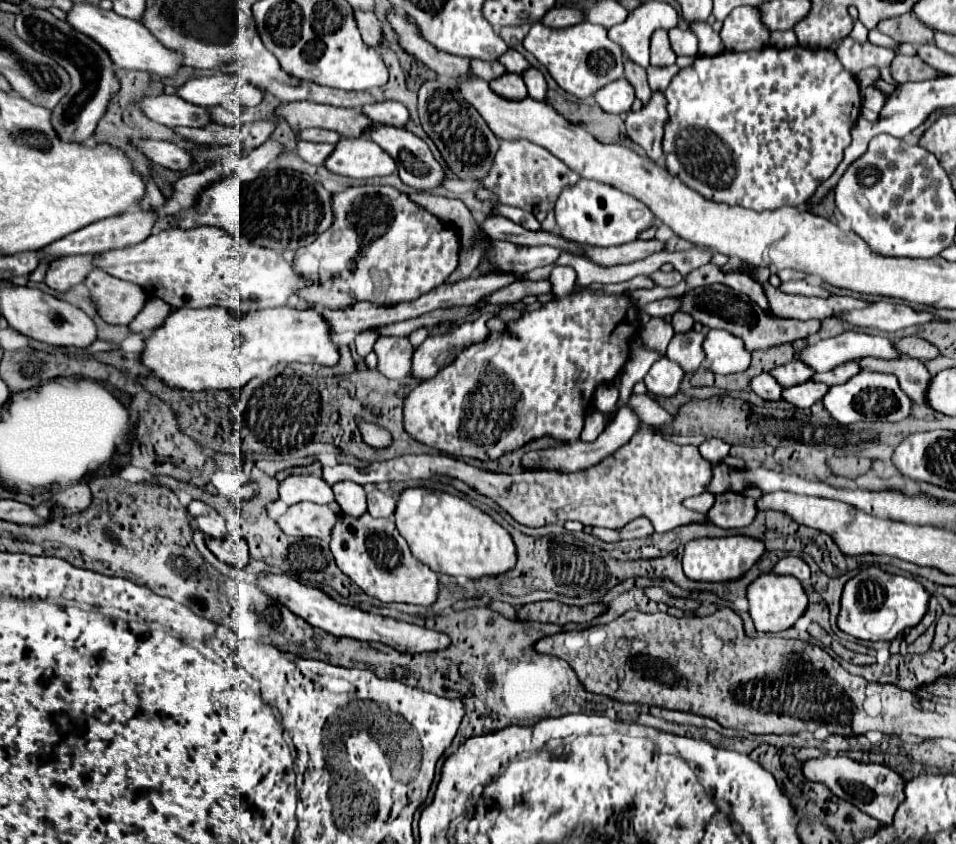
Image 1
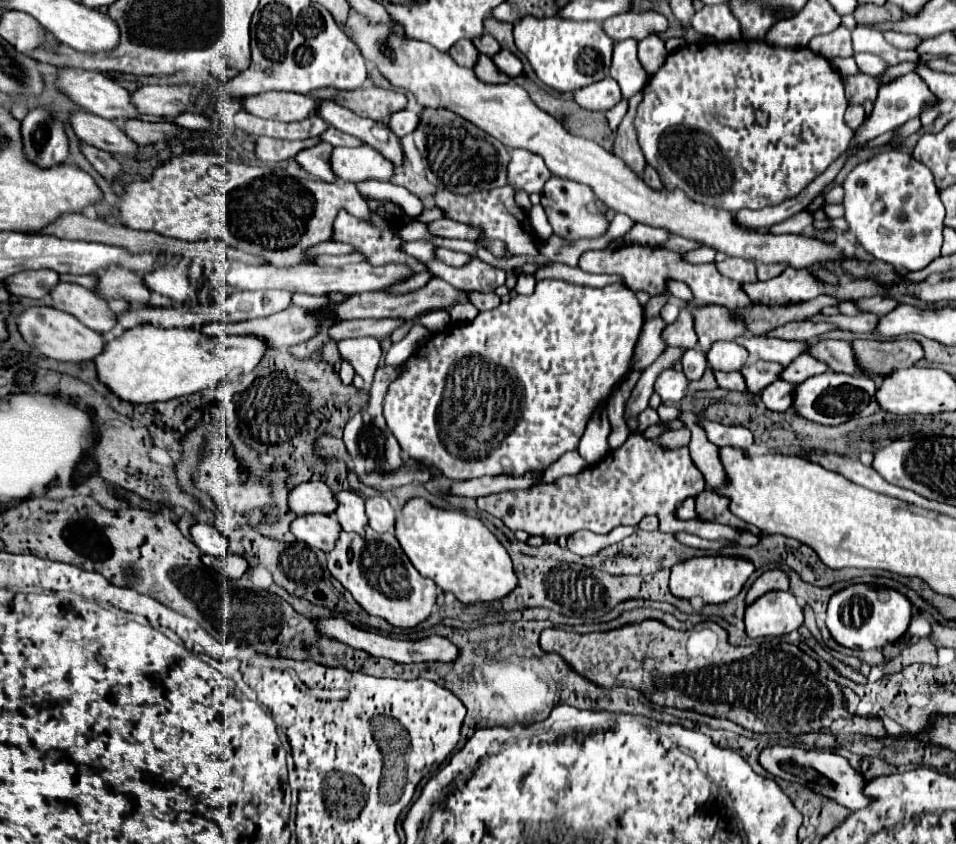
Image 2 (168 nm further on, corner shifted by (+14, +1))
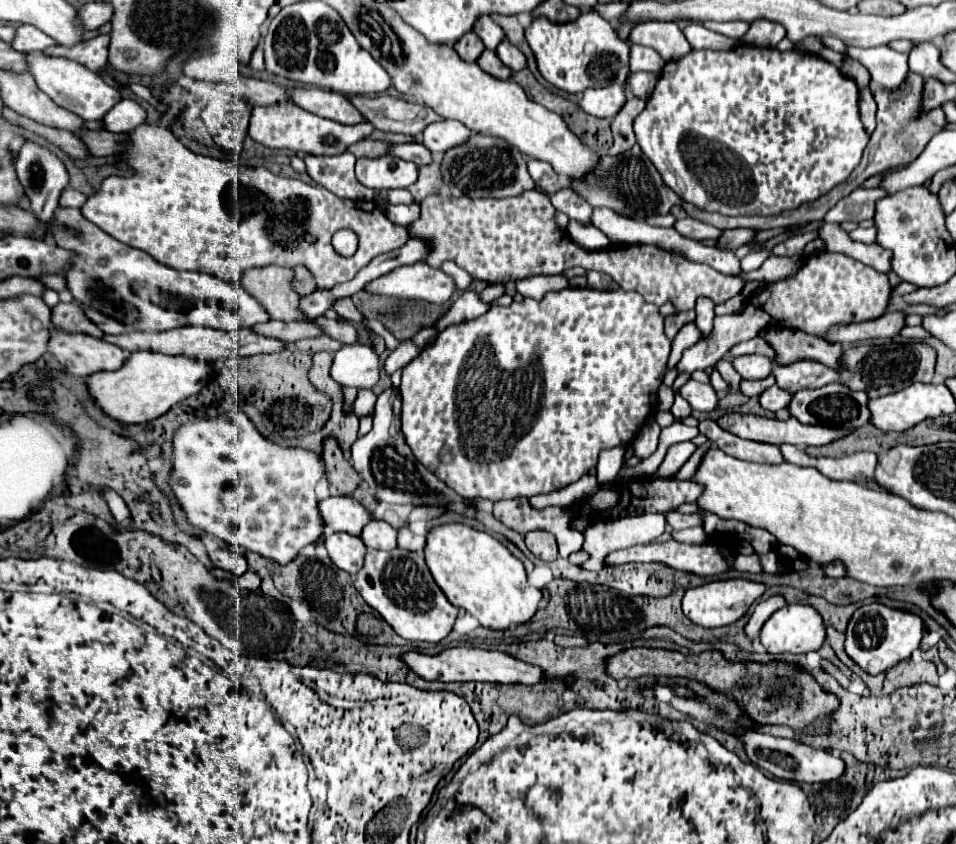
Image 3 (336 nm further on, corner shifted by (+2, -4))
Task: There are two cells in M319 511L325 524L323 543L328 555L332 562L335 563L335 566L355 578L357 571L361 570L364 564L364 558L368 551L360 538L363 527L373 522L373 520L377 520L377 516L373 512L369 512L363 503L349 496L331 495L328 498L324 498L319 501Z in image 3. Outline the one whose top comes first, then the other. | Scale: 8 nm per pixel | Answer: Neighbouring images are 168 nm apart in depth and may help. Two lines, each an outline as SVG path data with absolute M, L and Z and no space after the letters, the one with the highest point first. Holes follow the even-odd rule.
M329 496L319 501L319 511L325 524L325 534L347 533L360 537L364 526L377 516L363 503L349 496Z
M330 533L325 534L323 543L335 566L355 578L368 551L361 538L347 533Z

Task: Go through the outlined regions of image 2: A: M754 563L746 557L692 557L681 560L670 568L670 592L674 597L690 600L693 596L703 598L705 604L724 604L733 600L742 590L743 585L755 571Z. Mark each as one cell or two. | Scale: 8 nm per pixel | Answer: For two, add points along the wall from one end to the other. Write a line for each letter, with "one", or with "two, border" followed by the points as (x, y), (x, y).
A: one

